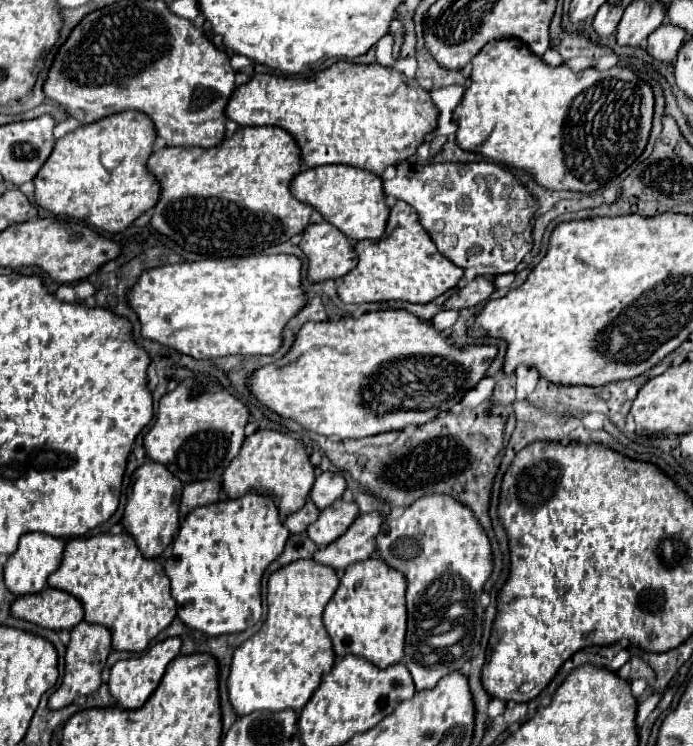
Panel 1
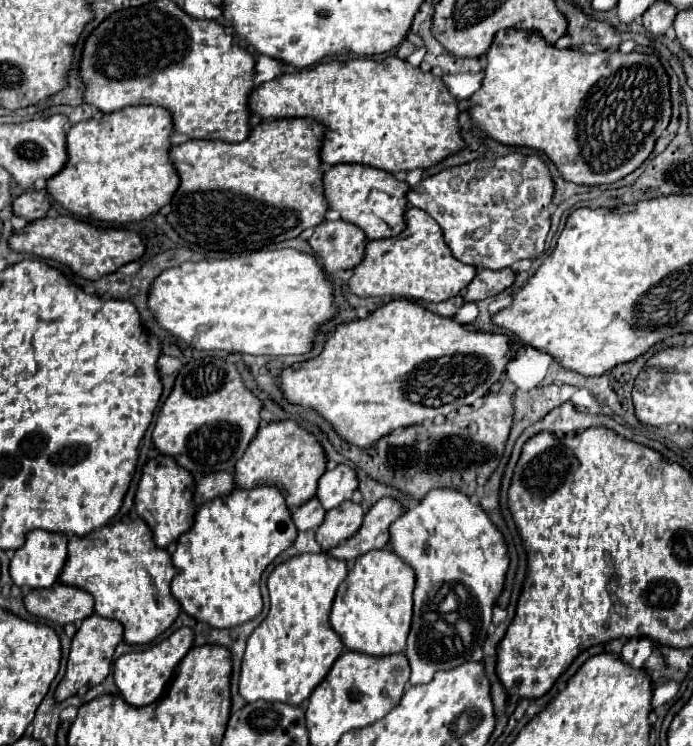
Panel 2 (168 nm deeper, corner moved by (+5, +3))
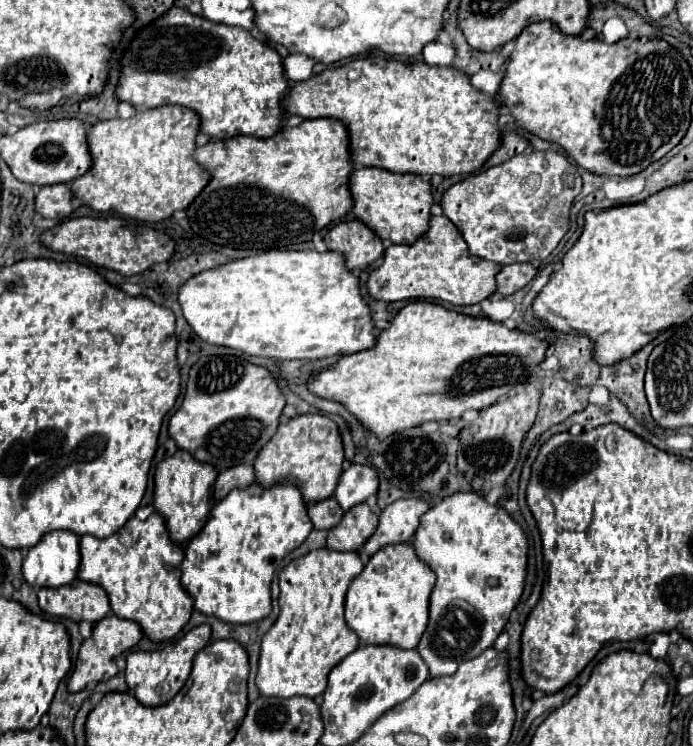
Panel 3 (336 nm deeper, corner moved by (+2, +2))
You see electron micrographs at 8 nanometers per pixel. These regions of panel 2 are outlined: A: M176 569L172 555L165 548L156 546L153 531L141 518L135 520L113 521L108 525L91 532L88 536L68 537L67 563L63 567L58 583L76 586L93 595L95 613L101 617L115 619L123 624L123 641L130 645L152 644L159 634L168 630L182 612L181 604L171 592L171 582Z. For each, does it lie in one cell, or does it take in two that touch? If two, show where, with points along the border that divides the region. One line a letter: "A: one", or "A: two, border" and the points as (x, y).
A: one

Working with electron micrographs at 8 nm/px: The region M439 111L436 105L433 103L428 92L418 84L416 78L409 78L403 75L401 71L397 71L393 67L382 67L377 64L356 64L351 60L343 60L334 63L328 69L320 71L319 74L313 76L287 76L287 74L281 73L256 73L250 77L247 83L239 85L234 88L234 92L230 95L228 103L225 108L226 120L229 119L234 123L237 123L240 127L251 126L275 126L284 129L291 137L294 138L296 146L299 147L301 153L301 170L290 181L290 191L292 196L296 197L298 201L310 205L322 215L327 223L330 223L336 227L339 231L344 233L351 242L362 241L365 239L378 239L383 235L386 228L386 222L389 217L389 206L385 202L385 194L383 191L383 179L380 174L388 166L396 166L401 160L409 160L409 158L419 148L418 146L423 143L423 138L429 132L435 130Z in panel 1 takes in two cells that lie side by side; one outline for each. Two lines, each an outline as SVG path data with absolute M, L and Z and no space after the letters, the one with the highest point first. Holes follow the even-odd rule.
M343 60L334 63L328 69L320 71L319 74L313 76L287 76L287 74L281 73L256 73L250 77L247 83L239 85L234 88L234 92L230 95L228 103L225 108L226 120L229 119L234 123L237 123L240 127L251 126L275 126L284 129L291 137L294 138L296 146L299 147L301 153L301 168L303 170L319 167L319 165L328 164L341 164L351 165L357 169L364 169L364 171L371 171L380 175L388 166L396 166L401 160L409 160L409 158L419 148L418 146L423 143L423 138L429 132L435 130L439 111L436 105L433 103L428 92L418 84L416 78L409 78L403 75L401 71L397 71L393 67L382 67L377 64L356 64L351 60Z
M319 165L311 169L301 169L291 179L289 188L292 196L313 207L327 223L334 225L353 243L378 239L384 233L389 206L385 202L383 179L376 173L351 165Z

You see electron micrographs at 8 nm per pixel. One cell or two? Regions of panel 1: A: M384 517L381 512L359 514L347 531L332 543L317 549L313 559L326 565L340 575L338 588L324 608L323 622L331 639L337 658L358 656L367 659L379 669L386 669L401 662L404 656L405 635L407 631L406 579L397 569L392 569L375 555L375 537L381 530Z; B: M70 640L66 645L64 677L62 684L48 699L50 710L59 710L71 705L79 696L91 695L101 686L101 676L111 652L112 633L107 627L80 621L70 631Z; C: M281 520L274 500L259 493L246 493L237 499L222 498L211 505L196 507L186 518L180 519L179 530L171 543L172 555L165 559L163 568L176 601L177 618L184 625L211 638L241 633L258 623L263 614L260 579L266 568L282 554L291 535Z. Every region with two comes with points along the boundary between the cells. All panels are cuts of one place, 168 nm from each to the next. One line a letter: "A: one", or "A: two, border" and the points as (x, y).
A: two, border (374, 555), (358, 562), (353, 562), (340, 575)
B: one
C: one

